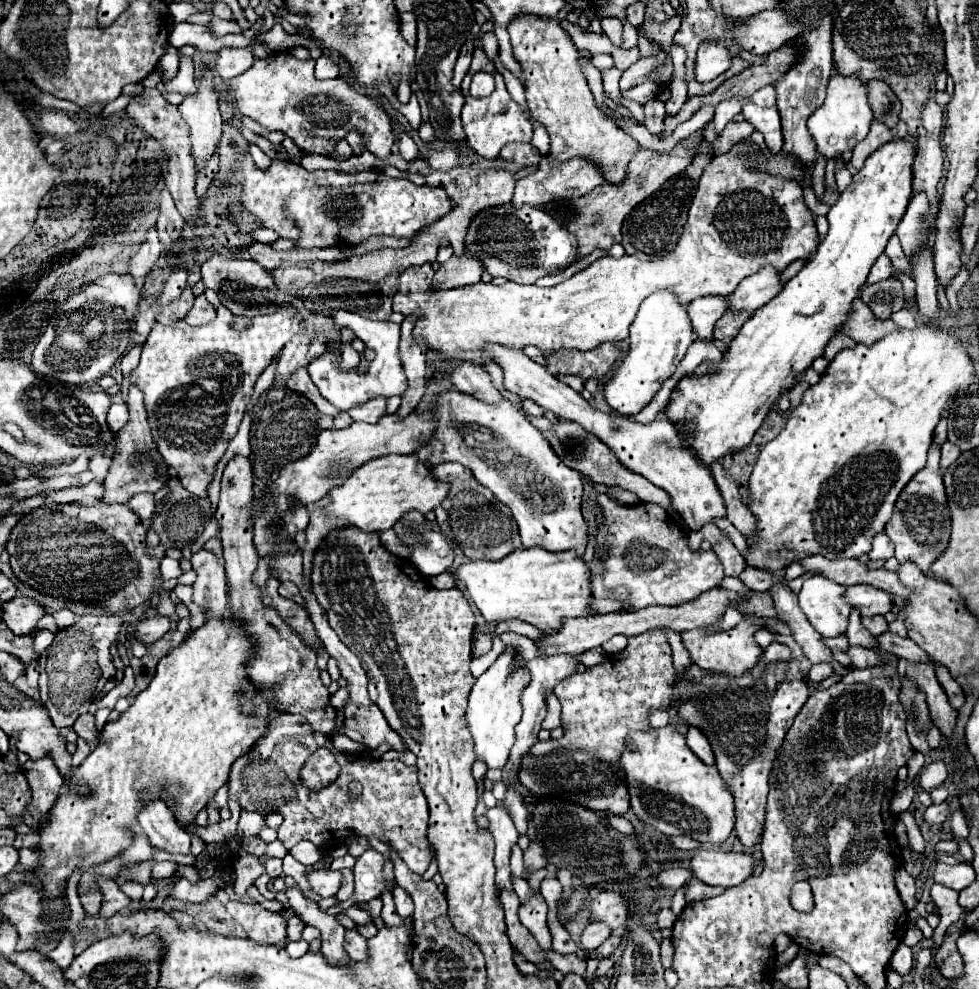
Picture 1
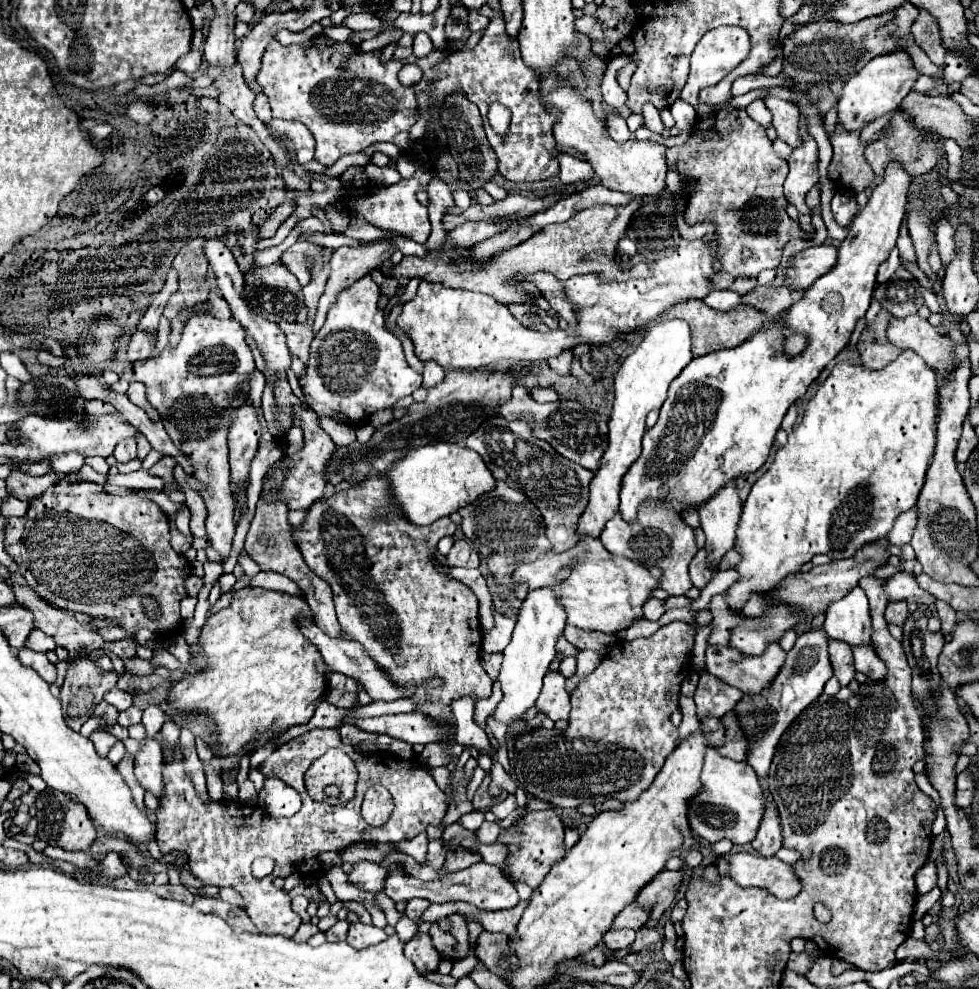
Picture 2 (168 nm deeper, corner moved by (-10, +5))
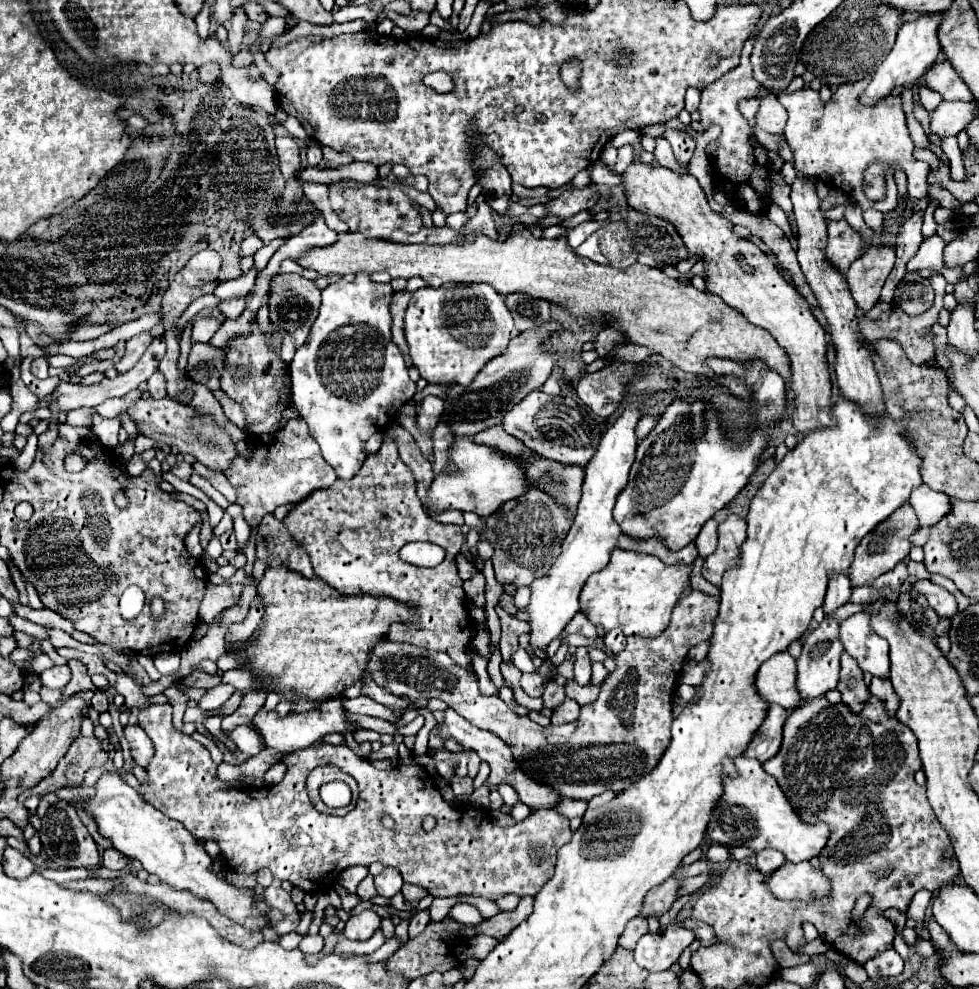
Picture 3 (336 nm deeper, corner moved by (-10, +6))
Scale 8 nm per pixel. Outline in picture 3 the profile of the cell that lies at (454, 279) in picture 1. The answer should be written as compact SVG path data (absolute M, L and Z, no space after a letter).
M586 186L582 190L566 190L562 192L558 198L550 198L544 204L546 214L556 216L558 218L558 226L564 224L564 220L572 218L576 212L580 210L588 210L596 204L598 192L594 190L594 186Z

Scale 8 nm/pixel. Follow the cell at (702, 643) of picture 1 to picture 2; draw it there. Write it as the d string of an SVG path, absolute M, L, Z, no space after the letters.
M772 643L760 657L744 657L732 647L708 647L706 649L706 671L720 681L738 687L742 693L756 695L772 683L776 671L784 665L786 651Z

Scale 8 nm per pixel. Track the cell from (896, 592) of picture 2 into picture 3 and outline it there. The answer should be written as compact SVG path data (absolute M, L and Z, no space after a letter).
M916 580L912 584L912 588L918 594L924 594L926 596L926 600L930 602L930 606L934 606L934 610L938 612L938 616L952 618L956 614L956 610L958 610L956 608L956 600L954 600L954 596L948 590L936 586L936 584L928 582L928 580Z

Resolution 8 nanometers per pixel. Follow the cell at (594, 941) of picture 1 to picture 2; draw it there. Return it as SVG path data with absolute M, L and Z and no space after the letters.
M630 903L614 921L614 929L624 929L624 927L630 927L634 931L642 929L650 919L650 909L648 907L642 907L638 903Z

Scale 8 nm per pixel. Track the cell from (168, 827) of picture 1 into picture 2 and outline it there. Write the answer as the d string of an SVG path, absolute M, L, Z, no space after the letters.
M146 739L134 757L134 773L140 785L152 791L156 797L162 795L162 749L158 741Z

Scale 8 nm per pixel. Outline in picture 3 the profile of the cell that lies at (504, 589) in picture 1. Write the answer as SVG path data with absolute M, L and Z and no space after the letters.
M614 548L608 566L594 572L586 580L580 592L580 612L594 626L602 626L606 632L620 628L626 636L656 636L668 626L672 606L678 602L682 590L690 584L690 572L692 566L668 566L656 556L642 556Z

